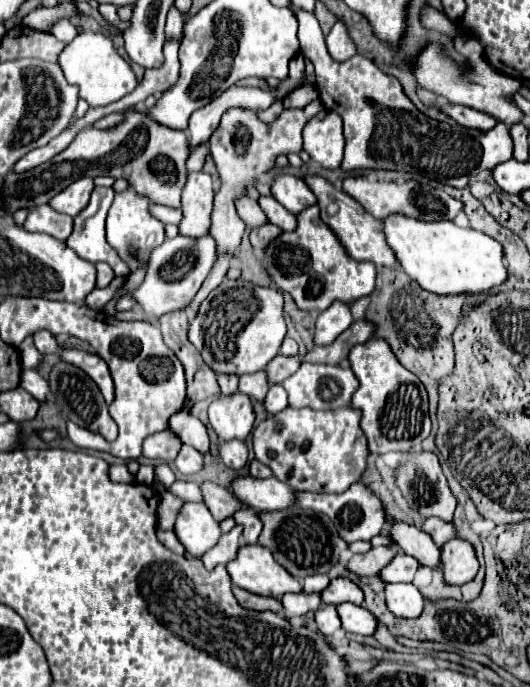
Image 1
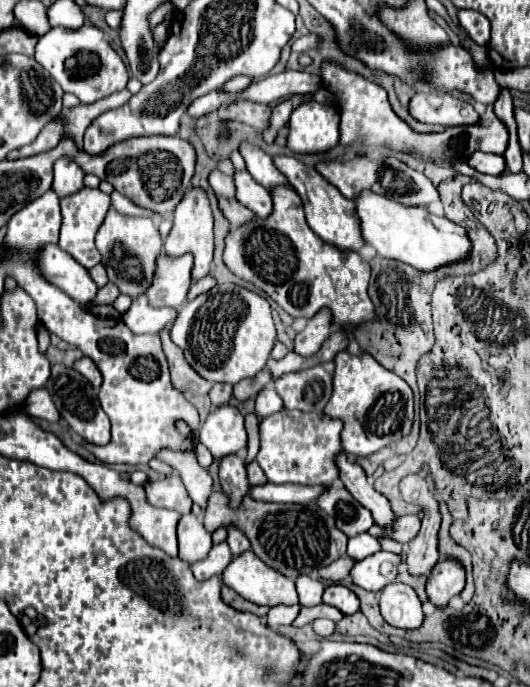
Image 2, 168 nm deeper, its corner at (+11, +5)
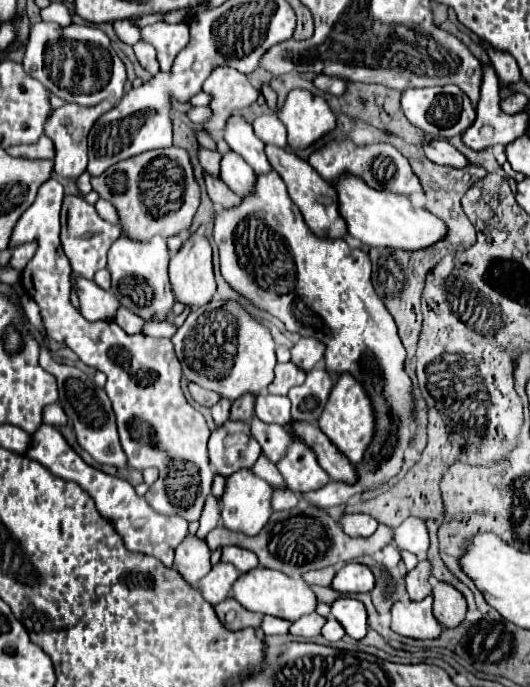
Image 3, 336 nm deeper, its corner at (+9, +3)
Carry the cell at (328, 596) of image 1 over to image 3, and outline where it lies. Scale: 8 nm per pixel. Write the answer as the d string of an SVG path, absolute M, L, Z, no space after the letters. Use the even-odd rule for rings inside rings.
M339 597L331 605L331 615L343 625L345 633L353 639L363 639L367 633L365 605L353 597Z

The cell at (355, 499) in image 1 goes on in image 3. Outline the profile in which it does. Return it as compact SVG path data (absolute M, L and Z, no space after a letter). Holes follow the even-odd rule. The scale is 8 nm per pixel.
M343 513L339 517L339 525L351 537L369 537L369 535L375 533L379 523L371 515L367 515L367 513L351 513L351 515Z

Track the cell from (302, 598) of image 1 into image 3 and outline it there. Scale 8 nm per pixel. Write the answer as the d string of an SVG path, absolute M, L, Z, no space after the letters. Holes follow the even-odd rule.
M265 615L263 623L261 623L261 629L265 635L283 635L289 631L289 627L291 627L291 621L281 619L281 617L273 617L273 615Z

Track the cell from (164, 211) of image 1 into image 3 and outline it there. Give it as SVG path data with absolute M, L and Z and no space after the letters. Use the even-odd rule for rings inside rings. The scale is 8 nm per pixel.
M99 199L97 205L95 205L95 209L97 209L99 215L103 215L103 219L107 219L109 223L119 223L117 209L115 209L115 205L113 205L111 201L107 201L107 199Z

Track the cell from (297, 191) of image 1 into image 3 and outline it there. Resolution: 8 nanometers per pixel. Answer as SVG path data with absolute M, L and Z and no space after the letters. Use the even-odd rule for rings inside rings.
M231 117L225 127L225 141L229 143L231 151L239 153L257 175L265 175L267 171L273 171L265 157L265 143L253 133L253 127L241 119L241 117Z

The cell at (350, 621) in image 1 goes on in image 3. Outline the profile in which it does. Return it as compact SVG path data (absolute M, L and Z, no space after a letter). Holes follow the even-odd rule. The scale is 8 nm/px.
M313 613L313 615L303 615L303 619L297 619L297 621L291 625L289 633L291 633L291 635L301 635L301 637L315 637L317 631L323 627L323 623L325 623L325 617L321 617L321 615L317 615L317 613Z

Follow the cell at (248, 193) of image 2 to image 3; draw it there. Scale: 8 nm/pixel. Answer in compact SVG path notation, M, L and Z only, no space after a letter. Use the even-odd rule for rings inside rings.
M217 139L217 149L223 155L223 159L221 159L221 181L239 197L249 197L251 193L255 193L257 175L245 163L245 159L235 155L233 151L229 151L229 145L225 143L225 139Z

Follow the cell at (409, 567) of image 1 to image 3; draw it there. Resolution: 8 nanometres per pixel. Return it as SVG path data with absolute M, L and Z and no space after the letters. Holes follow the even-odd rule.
M347 563L337 571L331 587L341 593L369 593L375 587L375 575L363 563Z

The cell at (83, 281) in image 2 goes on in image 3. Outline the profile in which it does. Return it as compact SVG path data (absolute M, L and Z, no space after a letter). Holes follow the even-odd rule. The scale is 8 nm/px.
M73 275L75 279L75 291L81 303L81 315L89 321L105 321L105 319L113 319L115 311L119 307L119 301L115 299L115 295L111 295L111 291L105 291L101 287L97 287L95 281L85 279L83 275Z

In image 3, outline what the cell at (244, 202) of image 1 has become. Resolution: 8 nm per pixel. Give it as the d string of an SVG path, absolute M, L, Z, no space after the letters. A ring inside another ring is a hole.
M199 149L199 161L203 165L203 169L211 175L211 177L217 177L219 179L219 161L221 161L221 155L219 151L207 151L207 149Z

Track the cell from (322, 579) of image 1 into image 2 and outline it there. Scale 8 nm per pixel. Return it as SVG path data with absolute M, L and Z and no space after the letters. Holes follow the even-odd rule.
M301 575L297 579L297 593L299 593L299 603L301 605L315 605L321 603L325 585L319 579L311 579L307 575Z

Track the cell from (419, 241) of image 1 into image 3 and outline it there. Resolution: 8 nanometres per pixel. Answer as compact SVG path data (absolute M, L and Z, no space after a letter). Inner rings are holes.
M343 175L335 183L335 189L339 197L341 215L347 221L349 235L359 239L363 245L421 251L447 237L447 225L427 209L413 207L409 197L387 191L375 191L355 175Z

